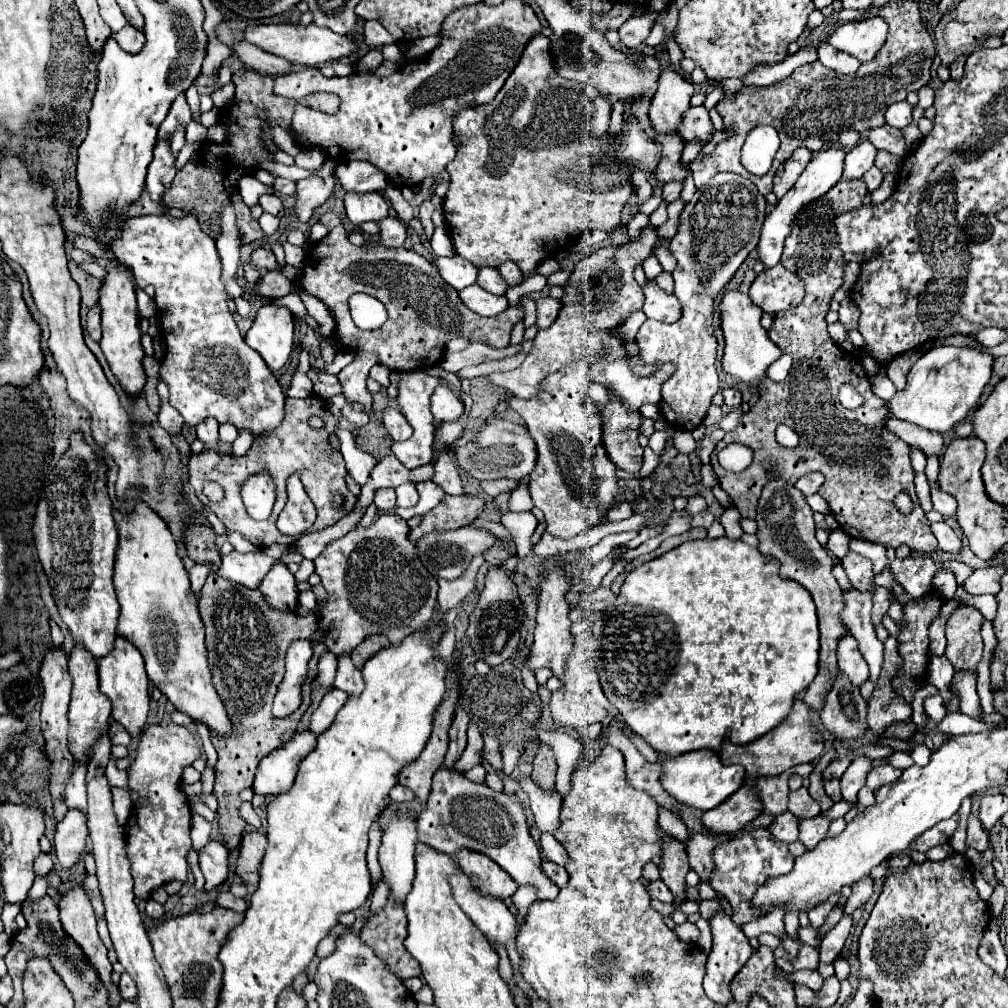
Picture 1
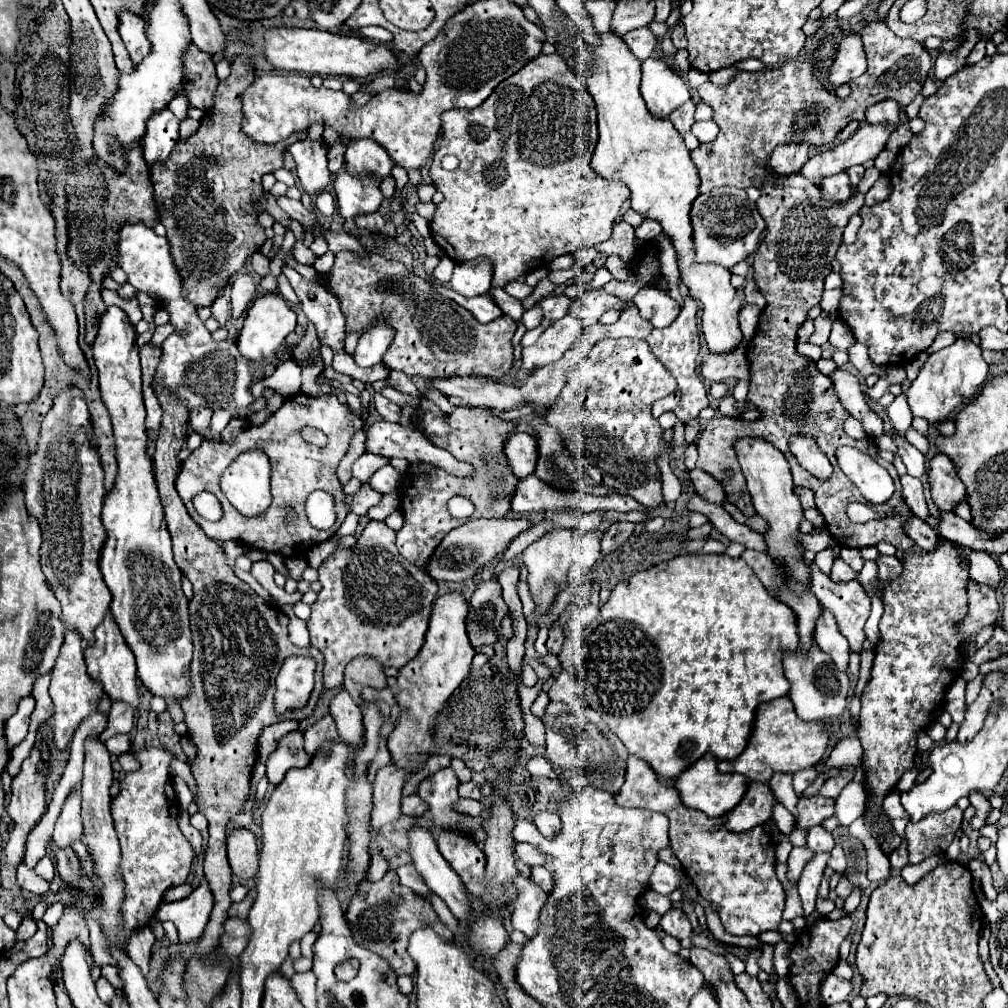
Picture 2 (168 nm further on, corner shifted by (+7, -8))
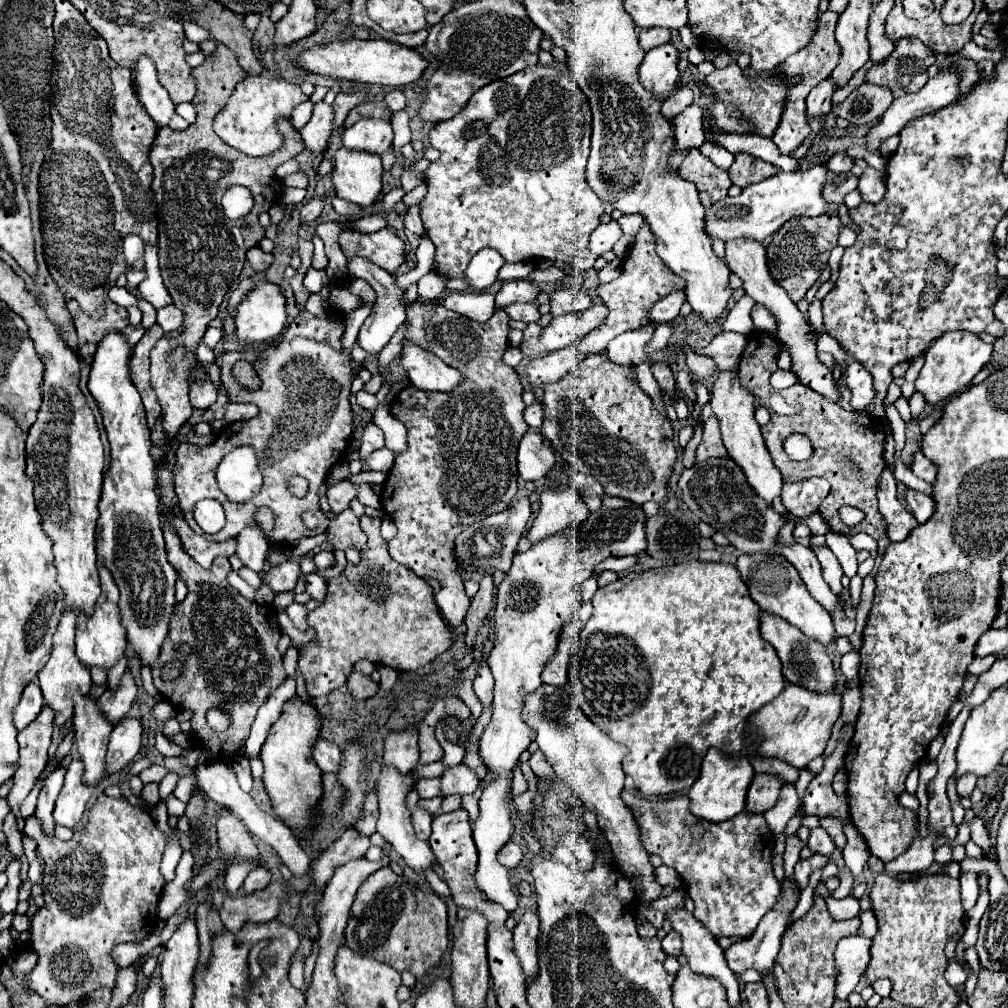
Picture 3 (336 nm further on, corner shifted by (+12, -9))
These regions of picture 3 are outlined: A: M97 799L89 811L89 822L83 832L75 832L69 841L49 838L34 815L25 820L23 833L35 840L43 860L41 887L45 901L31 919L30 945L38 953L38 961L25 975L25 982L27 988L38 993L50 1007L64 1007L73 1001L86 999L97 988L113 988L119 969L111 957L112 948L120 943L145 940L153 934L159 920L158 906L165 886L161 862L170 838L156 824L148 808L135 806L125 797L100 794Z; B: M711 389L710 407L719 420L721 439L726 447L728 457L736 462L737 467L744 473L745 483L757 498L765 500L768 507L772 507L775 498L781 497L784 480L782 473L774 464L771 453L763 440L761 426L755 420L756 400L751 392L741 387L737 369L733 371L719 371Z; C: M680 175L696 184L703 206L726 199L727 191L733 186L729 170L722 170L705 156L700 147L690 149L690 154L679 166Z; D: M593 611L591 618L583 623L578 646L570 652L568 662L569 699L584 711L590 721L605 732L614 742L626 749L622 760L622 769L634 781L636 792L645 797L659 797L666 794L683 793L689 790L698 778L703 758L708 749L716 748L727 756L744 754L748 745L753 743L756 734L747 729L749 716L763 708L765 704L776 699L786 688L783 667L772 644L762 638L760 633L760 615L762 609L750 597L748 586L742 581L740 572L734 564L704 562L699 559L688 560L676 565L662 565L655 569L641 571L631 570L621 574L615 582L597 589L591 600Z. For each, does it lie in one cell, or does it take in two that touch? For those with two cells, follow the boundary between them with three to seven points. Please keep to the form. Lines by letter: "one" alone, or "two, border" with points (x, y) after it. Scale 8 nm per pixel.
A: one
B: one
C: one
D: one

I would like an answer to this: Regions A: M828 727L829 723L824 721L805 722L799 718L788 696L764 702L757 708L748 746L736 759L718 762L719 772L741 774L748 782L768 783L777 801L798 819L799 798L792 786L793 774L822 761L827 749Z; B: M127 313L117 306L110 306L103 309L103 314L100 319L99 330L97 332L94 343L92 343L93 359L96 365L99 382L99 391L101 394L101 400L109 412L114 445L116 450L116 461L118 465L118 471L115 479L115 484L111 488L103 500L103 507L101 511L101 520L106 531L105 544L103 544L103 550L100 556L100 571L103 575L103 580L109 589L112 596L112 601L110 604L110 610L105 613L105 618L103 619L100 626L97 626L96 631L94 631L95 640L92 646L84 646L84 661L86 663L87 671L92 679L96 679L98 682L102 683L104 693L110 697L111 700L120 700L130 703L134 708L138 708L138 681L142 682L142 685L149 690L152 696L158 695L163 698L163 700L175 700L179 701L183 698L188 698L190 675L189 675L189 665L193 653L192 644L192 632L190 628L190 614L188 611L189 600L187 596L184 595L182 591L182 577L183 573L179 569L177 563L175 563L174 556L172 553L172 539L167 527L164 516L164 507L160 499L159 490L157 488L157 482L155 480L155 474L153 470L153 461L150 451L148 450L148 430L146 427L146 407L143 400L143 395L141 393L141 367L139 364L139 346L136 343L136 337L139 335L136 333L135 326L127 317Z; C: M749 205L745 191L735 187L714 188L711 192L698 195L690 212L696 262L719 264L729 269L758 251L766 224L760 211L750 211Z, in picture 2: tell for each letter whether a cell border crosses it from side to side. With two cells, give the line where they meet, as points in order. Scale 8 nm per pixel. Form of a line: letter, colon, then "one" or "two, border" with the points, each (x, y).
A: two, border (792, 774), (790, 772), (775, 772), (768, 779), (768, 782)
B: two, border (110, 610), (122, 637), (134, 655), (135, 671), (138, 680)
C: one

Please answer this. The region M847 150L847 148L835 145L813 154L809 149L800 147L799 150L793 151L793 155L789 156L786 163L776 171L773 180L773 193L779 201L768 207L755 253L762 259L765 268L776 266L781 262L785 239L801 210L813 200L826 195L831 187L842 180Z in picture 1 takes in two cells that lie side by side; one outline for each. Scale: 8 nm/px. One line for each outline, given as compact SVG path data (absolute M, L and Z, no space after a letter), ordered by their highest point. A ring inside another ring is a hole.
M835 145L813 154L810 162L804 168L804 172L798 177L794 187L782 199L779 199L775 205L768 207L755 253L756 256L762 259L765 268L776 266L776 264L781 262L785 239L788 237L794 221L797 220L801 210L807 204L812 203L813 200L820 199L820 197L826 195L831 187L834 187L838 181L842 180L847 150L847 148Z
M800 147L799 150L793 151L793 155L789 156L784 165L779 167L773 180L773 193L778 200L794 187L812 157L813 153L809 149Z

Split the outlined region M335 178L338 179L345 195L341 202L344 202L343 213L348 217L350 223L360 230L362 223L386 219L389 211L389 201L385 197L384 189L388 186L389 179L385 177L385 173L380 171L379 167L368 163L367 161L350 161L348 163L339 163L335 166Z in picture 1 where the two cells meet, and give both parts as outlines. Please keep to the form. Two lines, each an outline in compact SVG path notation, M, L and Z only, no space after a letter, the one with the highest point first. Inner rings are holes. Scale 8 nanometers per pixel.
M367 161L339 163L335 166L334 174L345 194L384 193L389 183L385 173Z
M383 192L345 194L341 202L344 202L343 213L350 223L360 230L362 223L386 219L389 211L389 201Z

